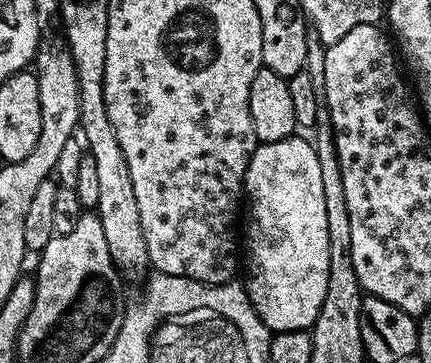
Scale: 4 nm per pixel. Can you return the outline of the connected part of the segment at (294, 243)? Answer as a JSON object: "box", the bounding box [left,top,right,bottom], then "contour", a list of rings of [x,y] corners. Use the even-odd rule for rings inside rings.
{"box":[244,137,330,331],"contour":[[[293,137],[273,143],[260,143],[250,157],[244,174],[244,195],[252,198],[252,208],[248,211],[248,279],[246,278],[250,301],[269,331],[308,331],[322,309],[322,301],[326,297],[326,281],[330,273],[330,229],[326,225],[326,193],[322,193],[322,169],[318,165],[318,153],[314,153],[311,142],[307,138]]]}

